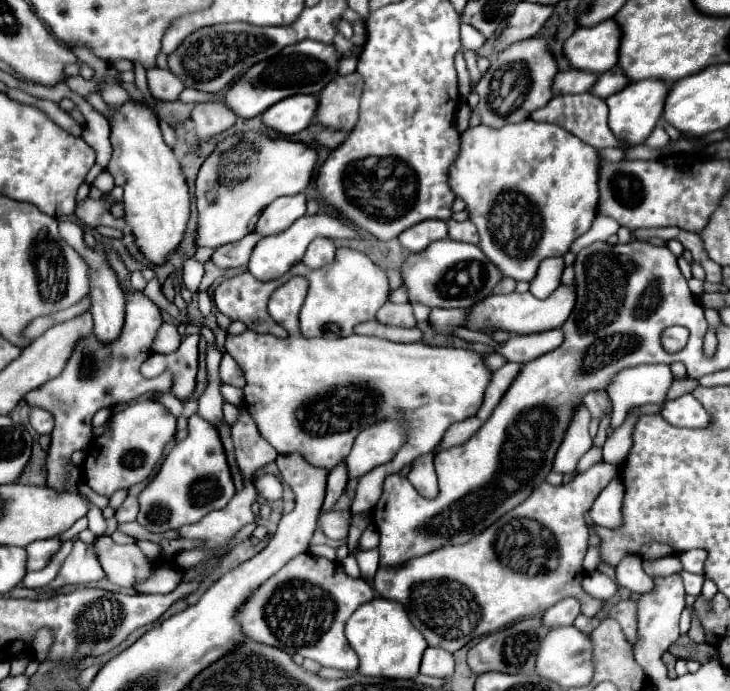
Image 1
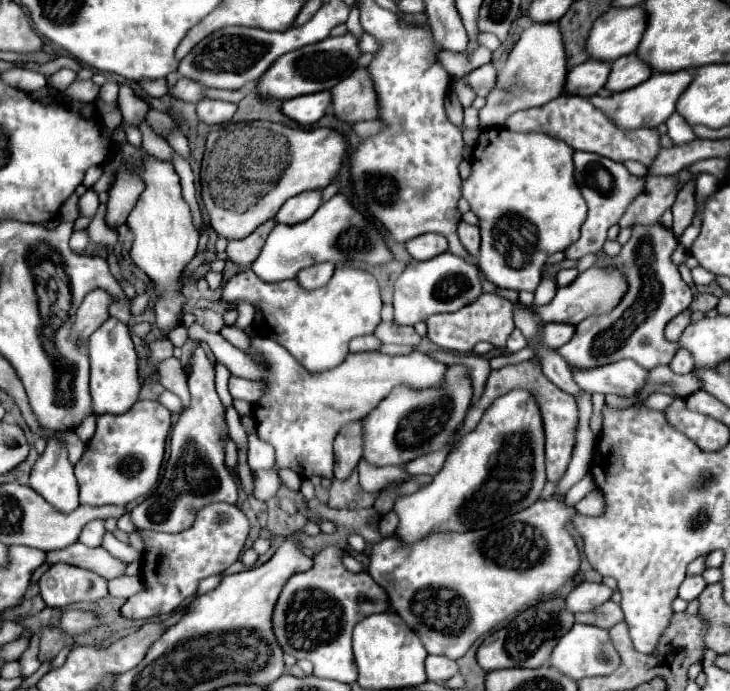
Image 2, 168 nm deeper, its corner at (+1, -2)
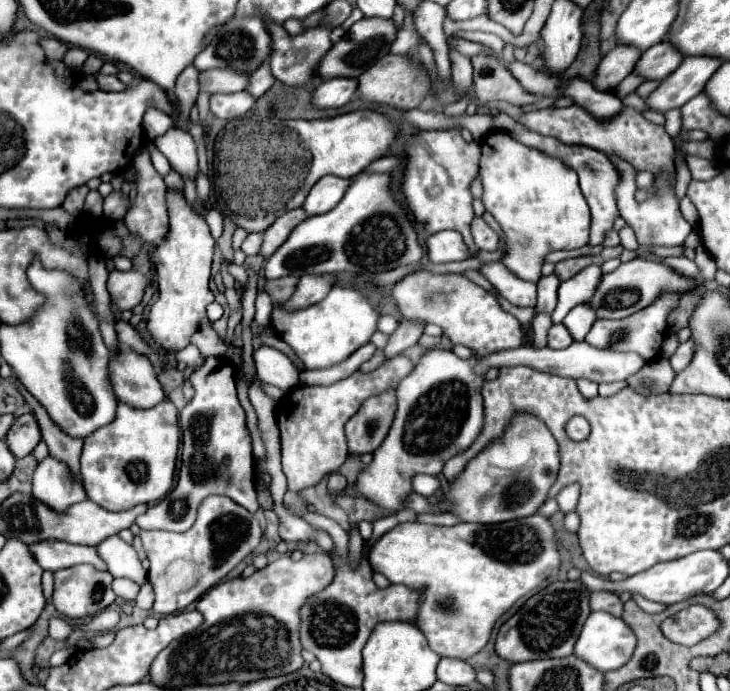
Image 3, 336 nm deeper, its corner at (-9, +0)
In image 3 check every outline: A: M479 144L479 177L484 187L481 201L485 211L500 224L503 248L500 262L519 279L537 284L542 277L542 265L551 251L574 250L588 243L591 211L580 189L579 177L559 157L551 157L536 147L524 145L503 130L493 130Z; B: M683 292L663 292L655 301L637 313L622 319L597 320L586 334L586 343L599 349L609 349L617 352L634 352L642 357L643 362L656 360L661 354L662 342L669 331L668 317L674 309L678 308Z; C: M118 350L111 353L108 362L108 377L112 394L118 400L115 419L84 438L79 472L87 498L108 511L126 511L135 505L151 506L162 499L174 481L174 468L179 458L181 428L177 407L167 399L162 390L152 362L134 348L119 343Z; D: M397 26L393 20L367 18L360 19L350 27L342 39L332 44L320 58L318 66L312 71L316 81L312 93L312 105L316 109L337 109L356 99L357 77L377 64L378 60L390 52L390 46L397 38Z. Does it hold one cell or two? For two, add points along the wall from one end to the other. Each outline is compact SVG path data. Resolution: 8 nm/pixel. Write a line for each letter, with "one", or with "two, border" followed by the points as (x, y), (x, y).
A: one
B: one
C: two, border (166, 399), (164, 398), (157, 404), (146, 408), (136, 408), (123, 402), (119, 403)
D: two, border (355, 79), (337, 78), (316, 81)

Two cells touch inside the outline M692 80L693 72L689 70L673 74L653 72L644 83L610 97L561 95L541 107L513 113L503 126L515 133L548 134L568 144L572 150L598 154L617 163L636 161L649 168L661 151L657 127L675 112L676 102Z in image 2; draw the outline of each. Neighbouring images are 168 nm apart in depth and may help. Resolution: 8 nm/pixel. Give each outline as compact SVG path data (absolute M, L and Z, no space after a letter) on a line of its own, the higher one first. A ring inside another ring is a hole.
M689 70L676 71L673 74L660 74L653 72L651 77L635 85L632 89L621 91L610 97L592 95L587 97L591 105L608 115L612 122L624 130L635 130L641 128L657 128L661 123L665 123L670 115L675 112L676 102L686 88L692 83L693 72Z
M572 94L561 95L541 107L517 111L506 119L503 126L515 133L548 134L568 144L572 150L598 154L617 163L636 161L647 168L661 151L661 136L657 128L624 130L617 127L602 110L591 105L587 98Z

